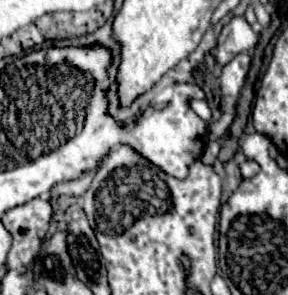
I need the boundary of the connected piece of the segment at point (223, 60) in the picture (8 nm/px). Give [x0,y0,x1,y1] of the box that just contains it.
[216,17,258,67]

